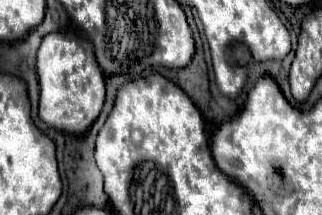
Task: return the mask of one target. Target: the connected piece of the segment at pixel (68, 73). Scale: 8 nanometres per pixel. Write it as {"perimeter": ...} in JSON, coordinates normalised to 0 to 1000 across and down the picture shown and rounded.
{"perimeter":[[[146,158],[115,233],[115,363],[127,409],[121,549],[146,586],[189,614],[264,623],[307,540],[326,474],[320,335],[295,288],[283,195],[245,158]]]}

